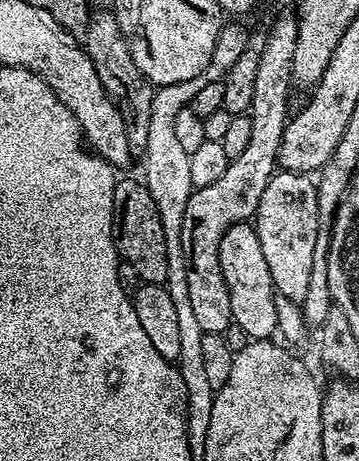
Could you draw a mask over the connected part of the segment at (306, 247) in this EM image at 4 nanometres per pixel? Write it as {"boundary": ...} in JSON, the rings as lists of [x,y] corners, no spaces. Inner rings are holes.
{"boundary":[[[276,170],[265,185],[265,193],[261,193],[253,216],[253,226],[261,241],[261,253],[265,253],[276,292],[296,301],[305,297],[313,265],[313,245],[317,243],[319,214],[315,185],[316,180],[310,174]]]}

